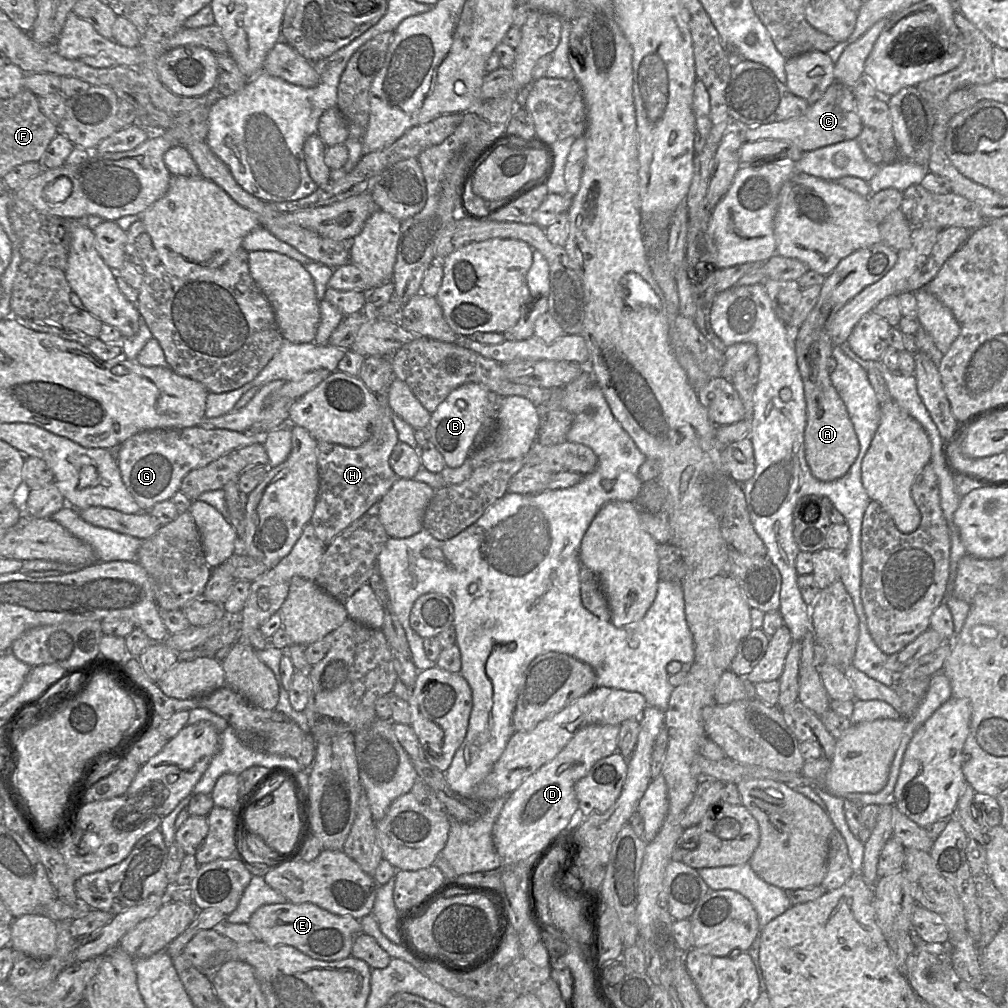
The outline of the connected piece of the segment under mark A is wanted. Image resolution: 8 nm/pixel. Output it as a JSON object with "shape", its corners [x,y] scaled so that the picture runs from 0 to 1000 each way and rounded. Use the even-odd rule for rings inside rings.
{"shape":[[[876,241],[851,247],[836,256],[818,275],[810,302],[787,332],[791,363],[800,397],[799,454],[806,471],[813,477],[823,478],[837,472],[852,449],[852,438],[846,420],[820,367],[826,345],[822,323],[829,311],[843,297],[859,284],[876,276],[887,265],[890,257],[890,250]]]}

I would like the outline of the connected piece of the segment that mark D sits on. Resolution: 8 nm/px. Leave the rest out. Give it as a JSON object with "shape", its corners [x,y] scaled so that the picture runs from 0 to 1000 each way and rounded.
{"shape":[[[603,718],[577,721],[549,754],[521,773],[503,791],[488,822],[491,842],[500,856],[522,854],[568,819],[573,803],[569,780],[593,754],[612,745],[614,723],[615,719]]]}

